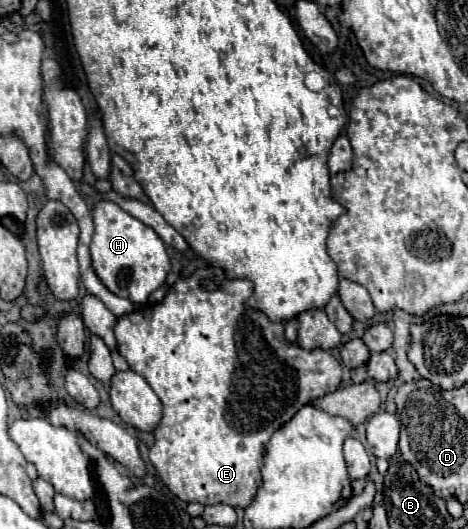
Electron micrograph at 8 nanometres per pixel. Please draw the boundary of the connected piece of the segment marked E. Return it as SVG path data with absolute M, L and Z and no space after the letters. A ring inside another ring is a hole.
M199 268L195 274L191 274L189 278L179 278L171 290L165 294L165 298L157 304L147 304L147 306L141 306L137 310L133 310L131 314L125 314L121 318L117 318L117 324L115 324L115 336L117 336L117 350L119 354L125 358L125 362L129 364L129 368L137 374L141 374L149 386L153 388L153 392L159 396L161 404L163 404L163 416L161 416L161 422L159 426L153 430L153 436L155 436L155 444L153 448L149 450L149 460L153 462L153 466L157 468L163 484L175 494L179 496L181 500L185 502L201 502L203 506L207 504L217 504L217 502L223 502L223 504L229 504L233 508L247 508L261 484L261 462L263 462L263 450L265 450L265 444L269 442L269 438L283 426L287 424L303 406L311 404L313 400L329 394L329 392L335 392L339 388L339 382L341 382L341 364L325 350L303 350L299 348L297 344L287 344L285 338L283 338L283 324L275 324L271 322L263 312L257 312L257 310L251 310L245 306L245 300L253 294L253 284L249 280L223 280L221 276L221 270L213 270L213 268ZM205 278L215 278L217 280L217 290L213 292L207 292L201 288L201 280Z

